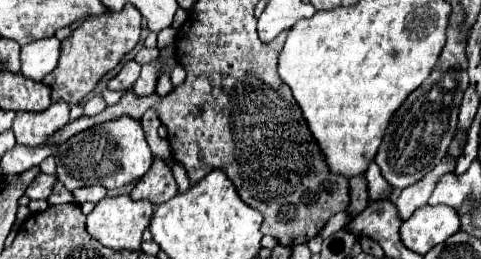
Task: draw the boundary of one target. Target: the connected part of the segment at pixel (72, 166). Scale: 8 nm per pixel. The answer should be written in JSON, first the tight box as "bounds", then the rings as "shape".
{"bounds":[54,117,152,189],"shape":[[[120,117],[116,121],[94,125],[74,137],[70,137],[66,143],[60,143],[54,151],[56,165],[58,165],[58,181],[68,189],[80,189],[90,185],[102,185],[106,189],[124,187],[128,183],[138,181],[152,165],[152,151],[146,143],[144,131],[140,121],[132,117]]]}

